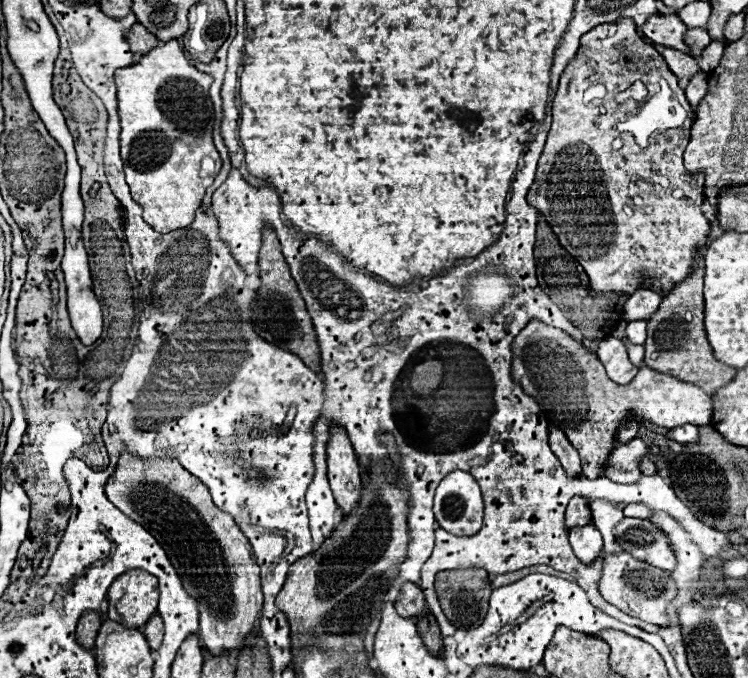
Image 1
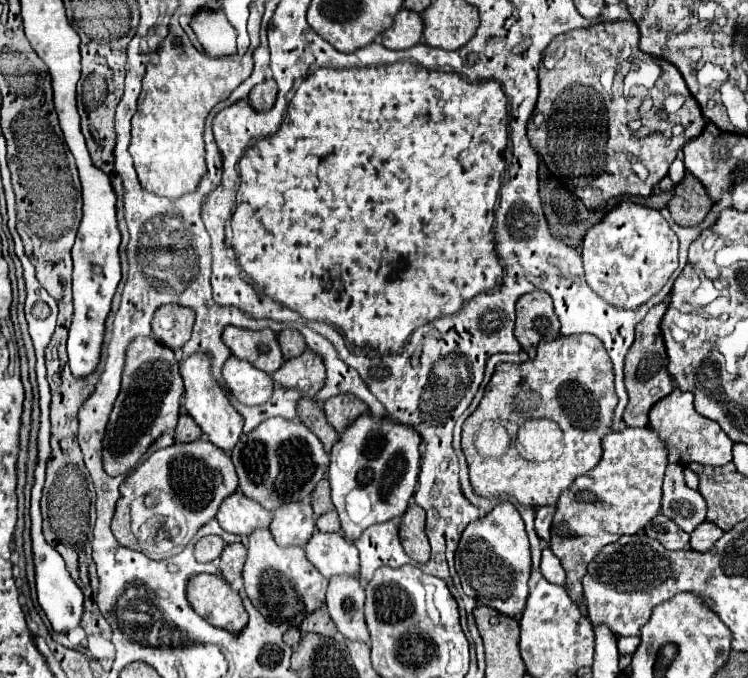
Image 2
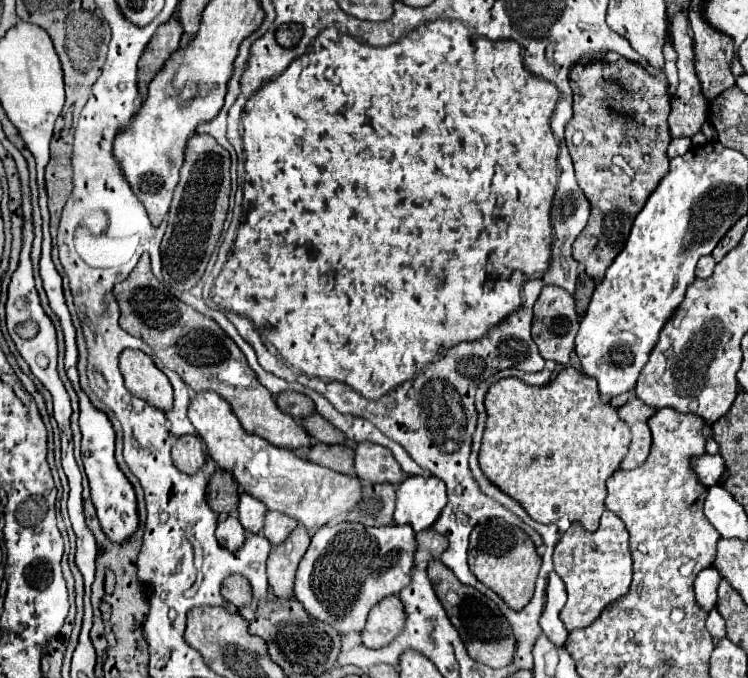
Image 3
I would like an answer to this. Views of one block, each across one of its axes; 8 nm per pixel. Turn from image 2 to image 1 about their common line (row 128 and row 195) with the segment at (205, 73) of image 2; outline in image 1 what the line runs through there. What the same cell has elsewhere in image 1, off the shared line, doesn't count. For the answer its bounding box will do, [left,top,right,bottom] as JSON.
[114,40,222,234]

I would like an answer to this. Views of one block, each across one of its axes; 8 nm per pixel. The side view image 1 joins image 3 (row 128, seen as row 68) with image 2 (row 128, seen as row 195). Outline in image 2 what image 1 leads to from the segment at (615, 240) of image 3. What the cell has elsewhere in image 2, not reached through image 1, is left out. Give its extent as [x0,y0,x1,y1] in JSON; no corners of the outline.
[528,20,706,210]

